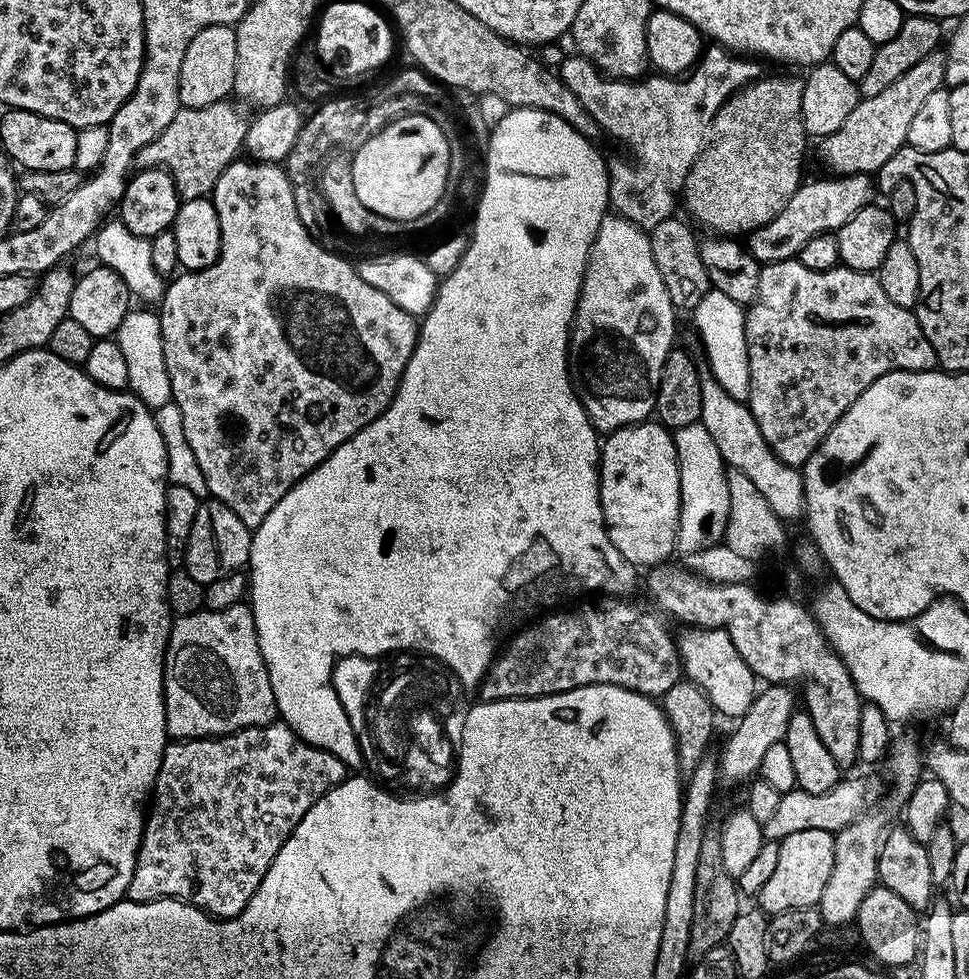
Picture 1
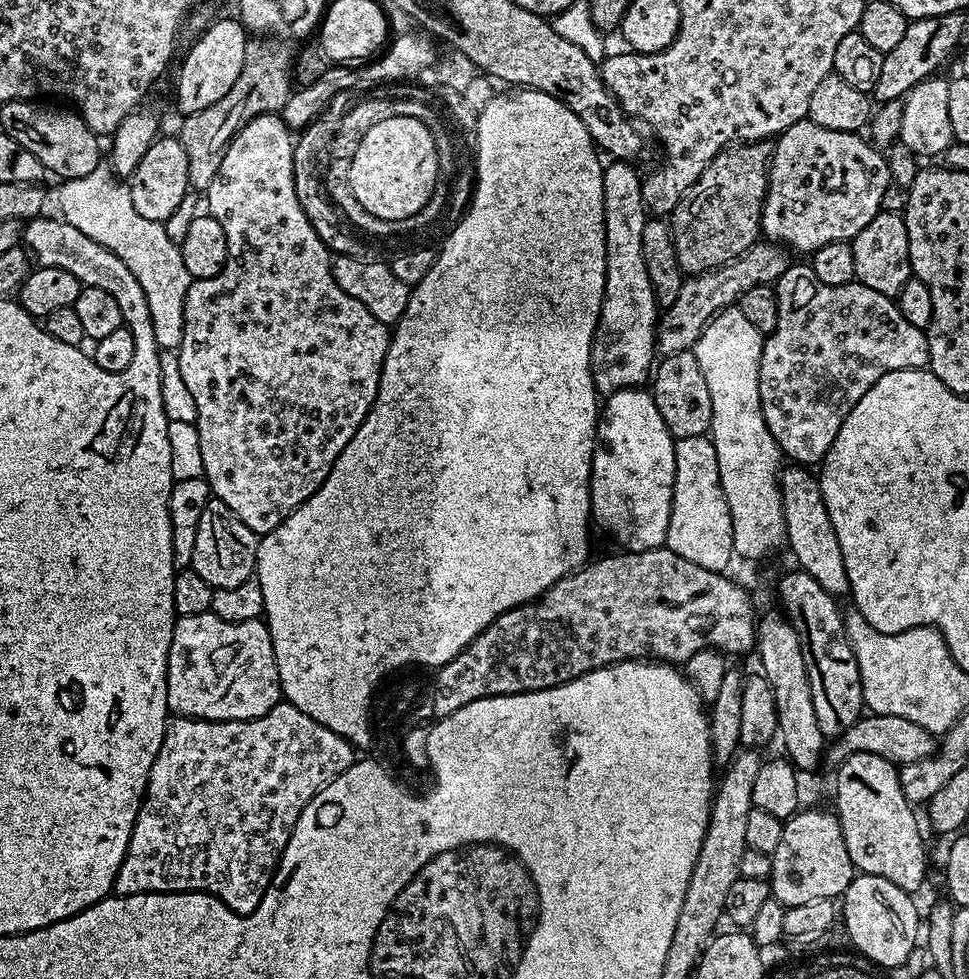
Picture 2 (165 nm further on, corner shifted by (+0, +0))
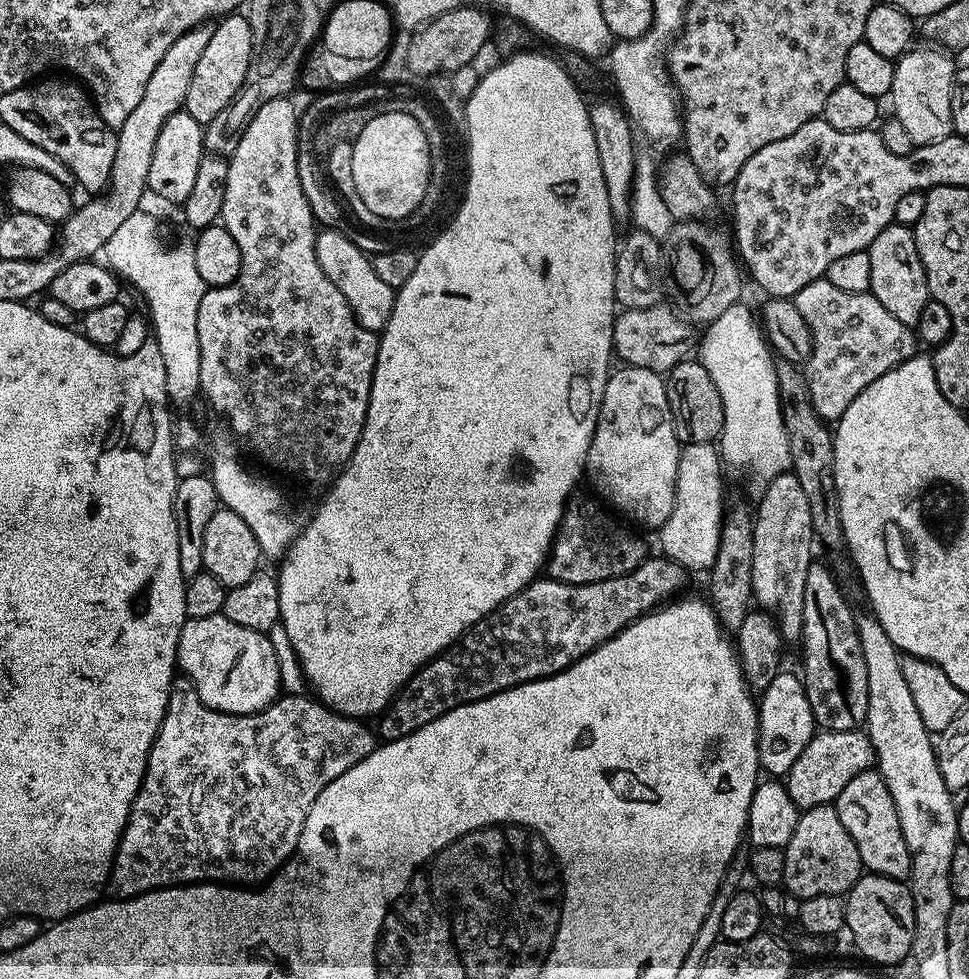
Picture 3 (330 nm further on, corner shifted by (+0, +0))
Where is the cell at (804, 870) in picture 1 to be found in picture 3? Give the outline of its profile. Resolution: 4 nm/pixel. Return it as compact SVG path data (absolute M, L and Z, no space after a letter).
M830 804L803 809L798 826L794 826L794 838L783 849L786 858L783 887L799 898L847 893L862 875L858 846L854 846L854 838L846 834L842 818L838 818L835 807Z

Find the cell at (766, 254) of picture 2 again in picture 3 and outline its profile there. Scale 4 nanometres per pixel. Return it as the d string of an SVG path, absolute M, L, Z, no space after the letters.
M661 302L645 308L625 308L617 315L612 347L615 355L624 359L621 361L625 365L666 374L674 365L681 364L686 359L691 348L693 351L693 325L675 307L667 308L666 305L667 303Z

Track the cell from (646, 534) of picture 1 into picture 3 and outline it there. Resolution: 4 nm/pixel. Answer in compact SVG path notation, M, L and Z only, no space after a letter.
M620 366L617 372L615 369L609 375L606 390L602 394L598 422L590 442L588 460L584 464L586 480L592 483L591 491L605 505L613 509L616 507L621 512L619 513L621 517L629 516L624 518L633 525L641 524L644 528L658 530L666 522L666 518L670 518L670 510L674 510L681 447L680 441L676 439L674 422L666 398L665 377L661 373L651 372L645 368Z

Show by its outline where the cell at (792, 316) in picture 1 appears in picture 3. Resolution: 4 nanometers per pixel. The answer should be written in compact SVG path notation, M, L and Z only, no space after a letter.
M821 278L802 286L794 299L798 314L802 314L812 339L812 355L804 361L802 373L810 390L810 402L825 422L840 420L846 406L850 406L850 402L854 402L854 398L858 398L858 394L870 386L870 382L878 382L882 374L917 355L918 337L915 331L898 322L898 318L894 318L894 314L890 314L886 306L882 306L882 302L878 302L878 298L874 298L869 291L850 294L846 290L838 290L838 286L834 286L827 278Z

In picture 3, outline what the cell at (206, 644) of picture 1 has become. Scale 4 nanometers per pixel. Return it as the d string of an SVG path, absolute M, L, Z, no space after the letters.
M222 614L197 620L185 619L178 638L176 663L179 671L192 683L198 698L202 698L206 706L219 712L249 716L252 712L260 712L268 707L282 692L278 654L274 654L274 646L270 642L268 633L246 630L246 626L238 626L238 622L230 622L230 618Z

